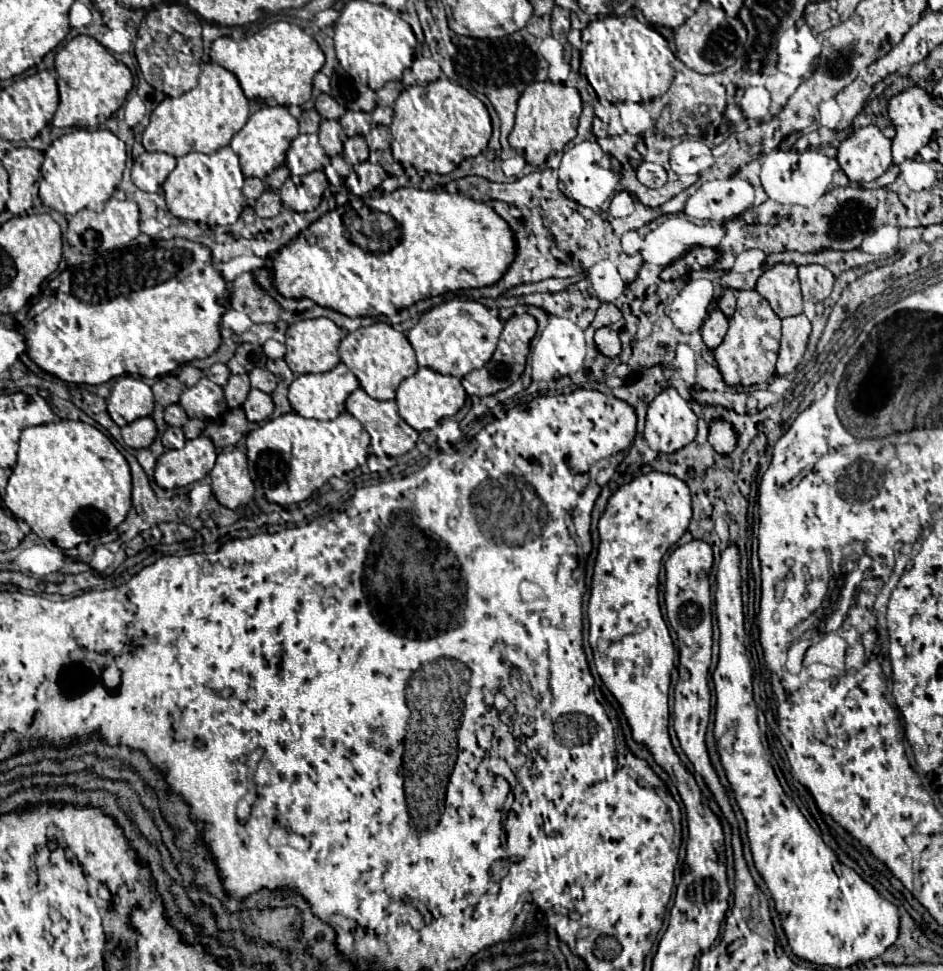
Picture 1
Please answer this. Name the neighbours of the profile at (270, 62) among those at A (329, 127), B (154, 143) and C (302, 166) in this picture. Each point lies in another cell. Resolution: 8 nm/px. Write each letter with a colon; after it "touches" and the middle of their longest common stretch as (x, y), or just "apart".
A: apart
B: touches (236, 79)
C: apart

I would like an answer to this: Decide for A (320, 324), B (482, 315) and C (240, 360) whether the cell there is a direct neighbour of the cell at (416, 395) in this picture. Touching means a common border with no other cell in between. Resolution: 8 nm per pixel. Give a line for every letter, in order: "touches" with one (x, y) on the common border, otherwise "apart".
A: apart
B: touches (440, 372)
C: apart

